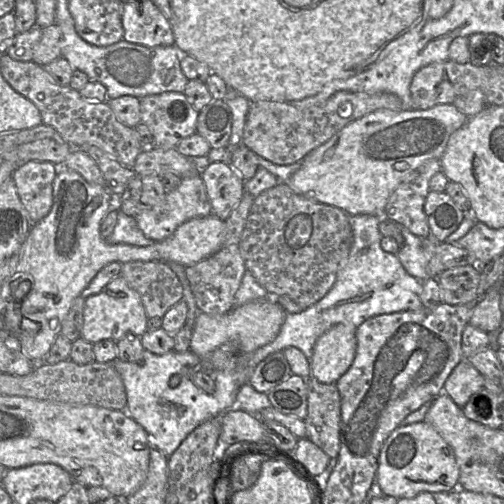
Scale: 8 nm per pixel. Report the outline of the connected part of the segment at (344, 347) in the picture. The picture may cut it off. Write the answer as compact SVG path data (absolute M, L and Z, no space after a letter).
M336 324L318 338L310 360L312 377L323 384L336 384L347 372L356 355L356 328Z

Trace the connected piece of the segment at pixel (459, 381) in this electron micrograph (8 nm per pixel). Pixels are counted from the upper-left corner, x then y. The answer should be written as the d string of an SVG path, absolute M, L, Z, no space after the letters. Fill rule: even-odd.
M462 359L446 379L443 392L463 407L482 387L484 376L468 360Z

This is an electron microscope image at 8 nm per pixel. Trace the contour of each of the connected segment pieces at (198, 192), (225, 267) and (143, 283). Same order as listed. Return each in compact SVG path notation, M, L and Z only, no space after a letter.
M201 175L182 178L180 185L166 194L164 211L142 209L135 216L143 234L159 242L171 236L184 222L212 213L212 207L206 193Z
M239 245L222 246L213 255L187 266L185 273L196 305L202 313L214 316L230 311L234 307L234 296L245 273L245 265Z
M164 261L122 263L120 276L138 292L148 318L162 318L183 299L182 284Z

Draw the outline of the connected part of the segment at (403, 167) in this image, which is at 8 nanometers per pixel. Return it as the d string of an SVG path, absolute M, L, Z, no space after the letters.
M453 104L426 110L371 112L342 128L331 139L310 151L298 170L285 182L300 195L337 207L350 216L369 214L383 217L396 186L429 159L442 157L450 136L468 116Z

